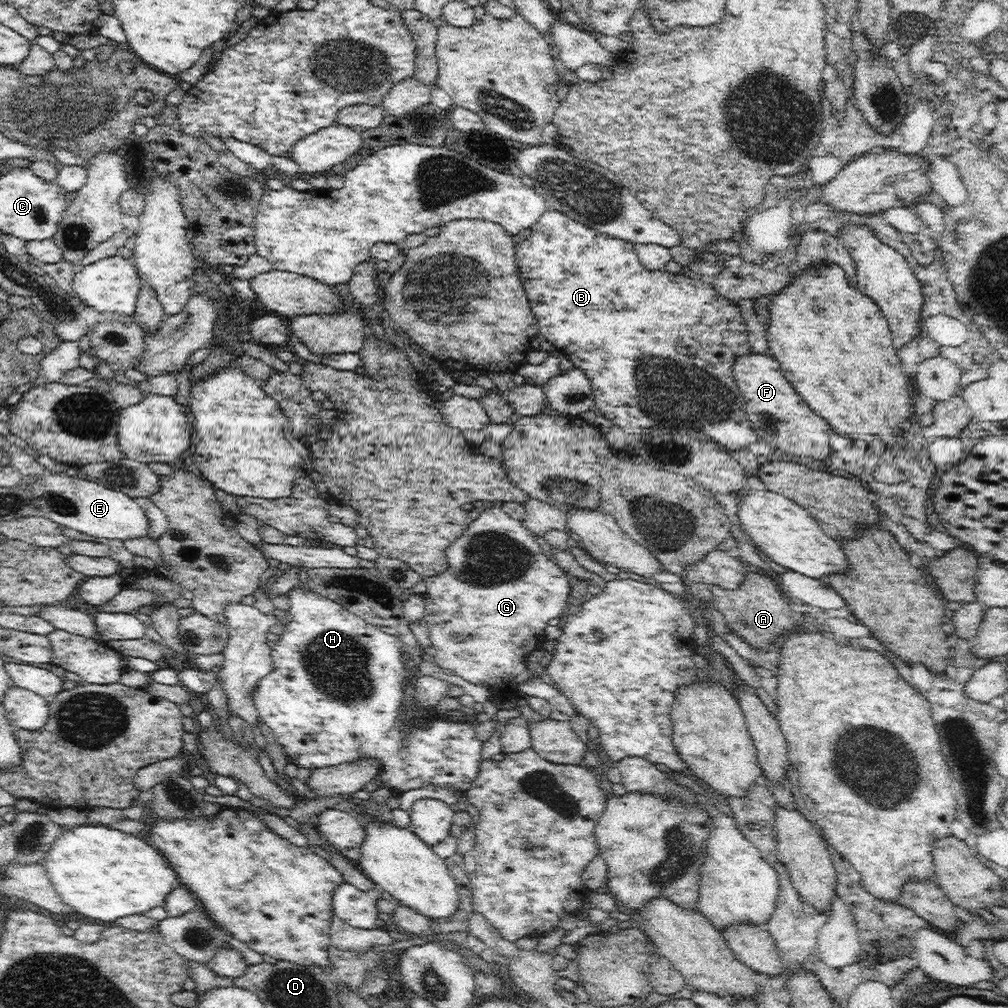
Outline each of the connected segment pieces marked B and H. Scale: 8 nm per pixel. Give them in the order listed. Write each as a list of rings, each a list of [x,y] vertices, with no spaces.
[[[547,209],[538,219],[536,224],[530,226],[532,234],[526,240],[521,240],[515,247],[515,260],[519,269],[519,277],[525,293],[527,294],[531,311],[535,314],[539,324],[539,333],[546,341],[564,352],[572,361],[573,368],[580,369],[592,384],[592,393],[596,400],[595,411],[606,417],[612,424],[620,426],[626,434],[636,436],[650,436],[650,432],[656,428],[672,428],[684,430],[686,434],[700,438],[708,437],[713,440],[718,448],[728,451],[740,451],[746,449],[757,436],[752,431],[745,414],[745,405],[740,389],[732,374],[732,366],[736,362],[736,356],[750,354],[751,346],[748,342],[748,329],[746,319],[736,302],[720,295],[714,289],[710,280],[695,275],[692,271],[683,274],[670,273],[661,269],[649,269],[640,262],[635,252],[634,243],[590,228],[581,222],[568,218],[562,212]]]
[[[304,582],[294,586],[288,598],[291,620],[277,637],[272,638],[274,645],[270,656],[274,670],[258,680],[253,703],[260,720],[272,729],[291,763],[312,770],[373,758],[379,762],[377,779],[381,786],[396,792],[424,786],[470,790],[482,764],[483,741],[476,737],[475,722],[472,717],[454,722],[445,716],[421,722],[402,720],[404,685],[409,672],[400,638],[382,632],[378,626],[354,616],[333,600],[310,592]]]

